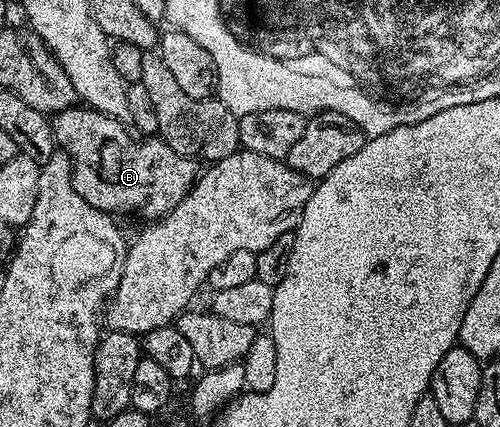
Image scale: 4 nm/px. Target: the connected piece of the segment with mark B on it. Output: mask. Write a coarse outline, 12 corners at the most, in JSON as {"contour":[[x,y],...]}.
{"contour":[[88,107],[52,114],[75,191],[110,215],[160,219],[194,158]]}

